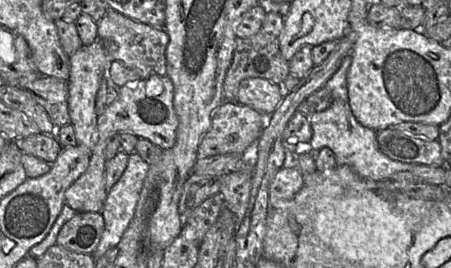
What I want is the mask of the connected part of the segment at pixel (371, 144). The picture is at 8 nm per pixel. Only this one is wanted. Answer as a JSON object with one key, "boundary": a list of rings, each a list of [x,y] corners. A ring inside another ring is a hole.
{"boundary":[[[347,55],[339,69],[324,85],[331,91],[333,102],[328,109],[322,112],[314,112],[309,117],[312,138],[308,143],[308,150],[315,153],[323,147],[327,147],[334,152],[337,165],[348,165],[360,177],[372,181],[383,180],[396,172],[411,171],[414,164],[392,160],[383,154],[378,148],[377,131],[361,125],[354,117],[349,105],[347,88],[347,72],[351,63],[352,57]]]}

